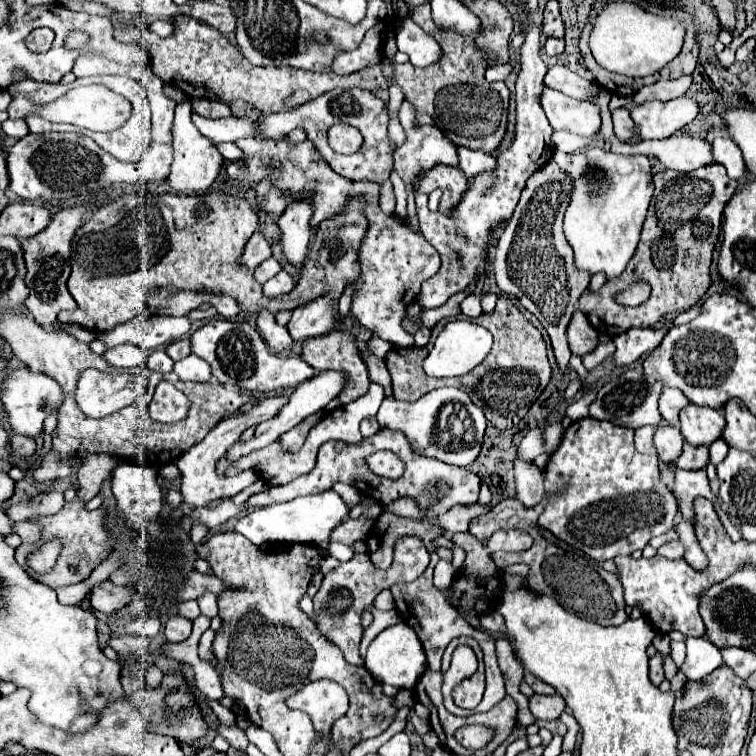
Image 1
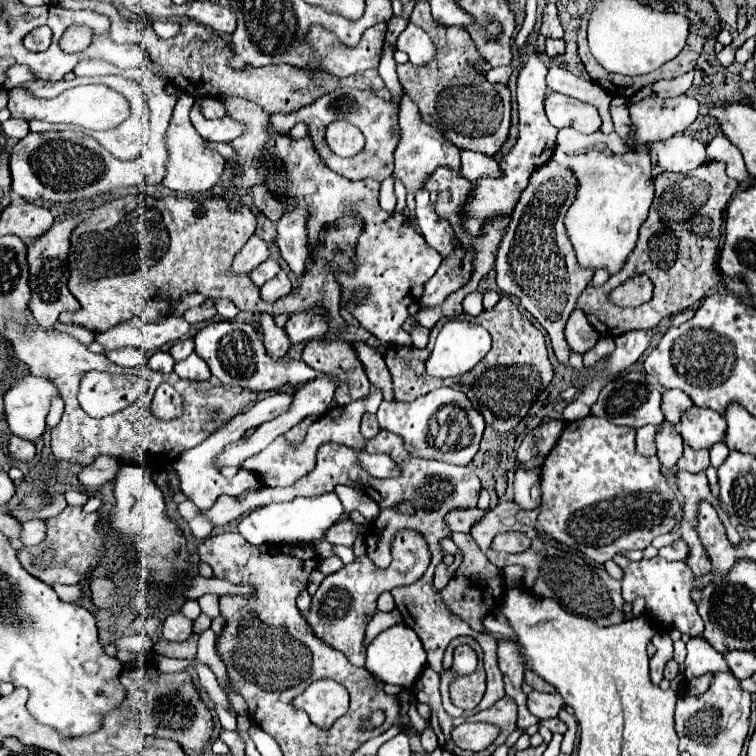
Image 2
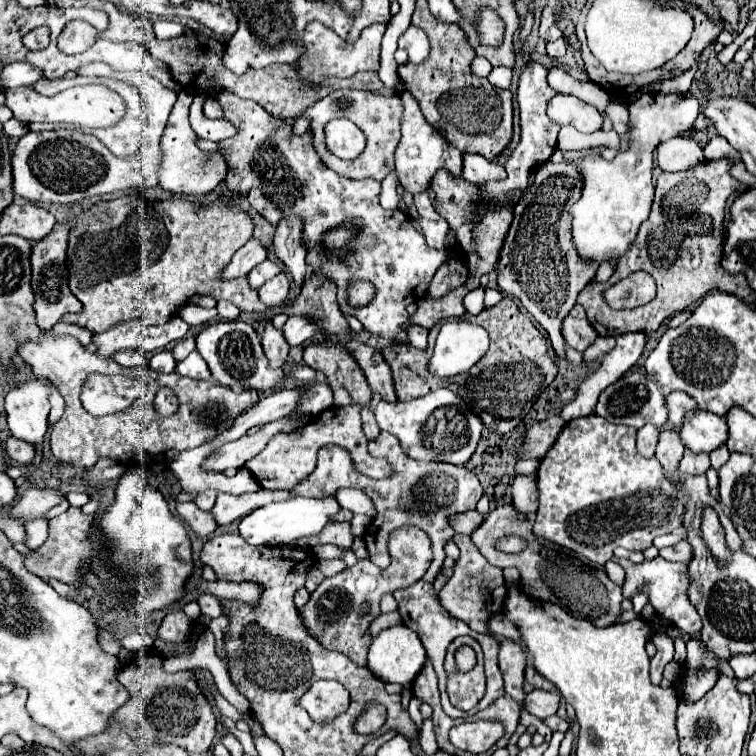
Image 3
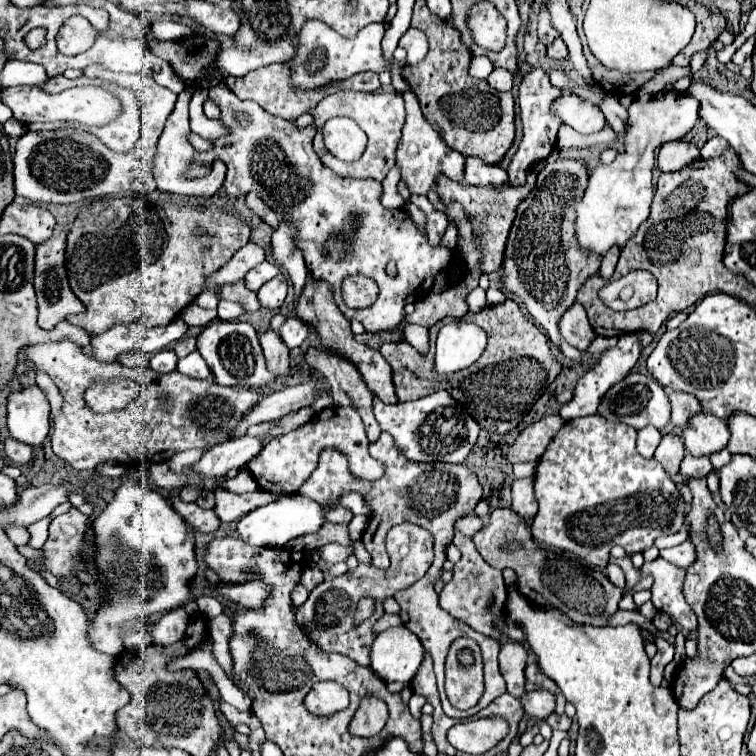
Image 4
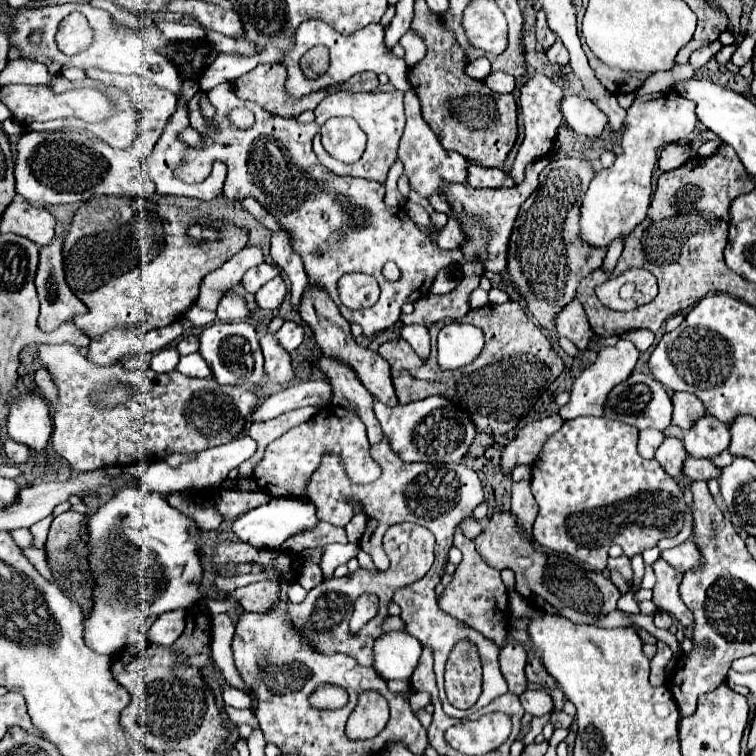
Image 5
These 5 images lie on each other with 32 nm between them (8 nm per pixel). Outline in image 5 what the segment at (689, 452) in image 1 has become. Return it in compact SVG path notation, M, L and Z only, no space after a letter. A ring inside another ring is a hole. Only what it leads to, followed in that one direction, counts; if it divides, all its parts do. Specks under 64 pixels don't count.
M690 456L684 460L682 472L690 480L710 480L710 478L718 478L720 476L720 468L716 468L710 460L690 458Z

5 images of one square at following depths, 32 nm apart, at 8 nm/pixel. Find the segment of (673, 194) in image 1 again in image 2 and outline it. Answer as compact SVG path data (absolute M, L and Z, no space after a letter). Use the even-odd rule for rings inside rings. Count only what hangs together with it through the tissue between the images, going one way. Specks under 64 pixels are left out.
M710 162L688 174L662 172L654 178L654 184L654 204L646 222L640 228L636 248L626 260L622 272L610 276L610 280L600 288L586 288L578 298L578 308L584 310L590 324L602 336L618 336L630 330L656 328L662 318L682 312L700 302L704 294L718 282L726 282L728 290L748 300L746 286L740 280L726 280L718 272L714 272L714 258L722 232L724 208L738 188L738 182L726 176L726 166L722 162ZM636 274L646 274L652 280L652 300L638 308L620 308L612 304L608 300L610 292Z

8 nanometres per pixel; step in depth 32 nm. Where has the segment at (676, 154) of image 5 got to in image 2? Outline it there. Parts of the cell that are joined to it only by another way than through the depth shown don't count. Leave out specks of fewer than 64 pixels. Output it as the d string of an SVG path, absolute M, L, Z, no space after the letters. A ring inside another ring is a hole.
M676 134L668 140L646 144L646 152L652 156L656 154L664 170L682 172L682 174L690 172L690 168L698 166L698 162L710 162L706 148L708 144L688 134Z

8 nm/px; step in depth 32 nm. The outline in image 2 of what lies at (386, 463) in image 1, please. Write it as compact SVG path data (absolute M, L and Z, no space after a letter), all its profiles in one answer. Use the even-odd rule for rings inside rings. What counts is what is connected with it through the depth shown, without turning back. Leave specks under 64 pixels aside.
M360 454L360 462L364 470L376 478L400 476L400 464L396 464L396 460L392 460L388 454Z

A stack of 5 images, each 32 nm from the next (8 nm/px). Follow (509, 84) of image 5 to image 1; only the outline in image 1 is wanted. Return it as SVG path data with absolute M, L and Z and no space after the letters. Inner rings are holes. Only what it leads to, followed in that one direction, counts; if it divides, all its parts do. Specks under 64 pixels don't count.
M500 64L496 68L488 68L486 70L486 80L488 82L505 81L506 76L510 74L510 70L512 70L510 64Z

